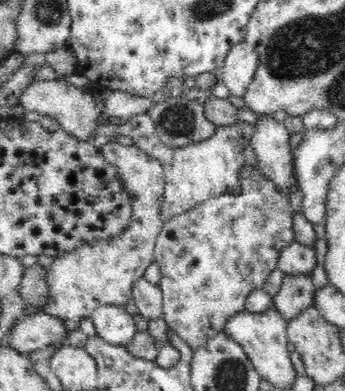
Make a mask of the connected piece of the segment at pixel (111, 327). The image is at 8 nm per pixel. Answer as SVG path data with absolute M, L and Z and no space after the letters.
M101 305L91 313L96 335L103 341L123 346L138 332L133 316L123 307Z

